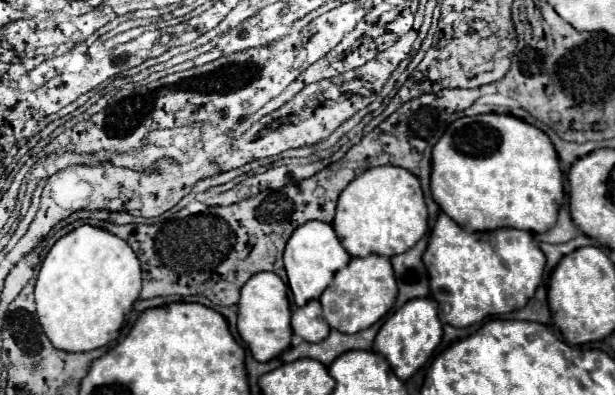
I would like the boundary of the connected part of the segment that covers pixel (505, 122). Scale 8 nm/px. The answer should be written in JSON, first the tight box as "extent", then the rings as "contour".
{"extent":[432,114,564,234],"contour":[[[510,114],[454,120],[432,148],[432,198],[468,232],[516,228],[532,234],[556,224],[564,198],[562,170],[548,136]]]}

